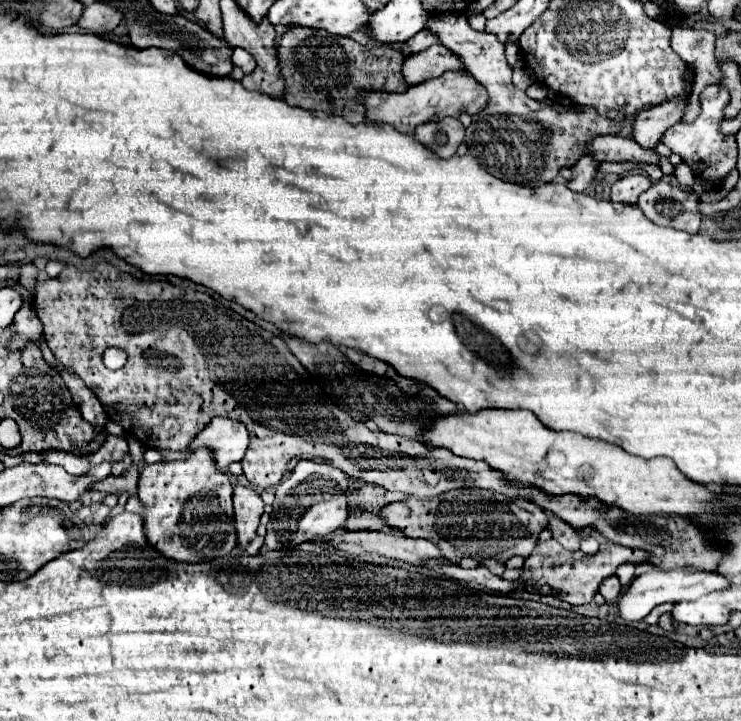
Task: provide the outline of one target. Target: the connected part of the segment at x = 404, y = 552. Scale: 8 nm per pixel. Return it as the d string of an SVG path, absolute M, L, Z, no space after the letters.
M339 532L331 542L337 550L343 550L351 556L363 552L375 552L387 558L403 560L407 564L423 564L425 558L439 558L441 552L429 540L407 538L401 532Z

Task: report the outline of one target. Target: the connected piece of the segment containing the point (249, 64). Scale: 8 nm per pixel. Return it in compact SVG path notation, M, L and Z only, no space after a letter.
M235 48L235 52L233 52L233 64L239 66L245 74L251 74L255 70L253 56L249 52L245 52L243 48Z

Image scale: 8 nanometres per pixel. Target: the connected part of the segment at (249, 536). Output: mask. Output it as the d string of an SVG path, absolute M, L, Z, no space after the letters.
M235 486L233 490L235 506L235 532L237 532L237 550L245 554L245 546L255 538L259 518L263 514L263 500L249 486Z

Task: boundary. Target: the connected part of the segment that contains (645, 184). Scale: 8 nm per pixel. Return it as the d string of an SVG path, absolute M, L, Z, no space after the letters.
M625 174L613 184L611 200L623 202L623 204L637 204L639 194L645 192L649 186L651 186L651 180L647 174Z

